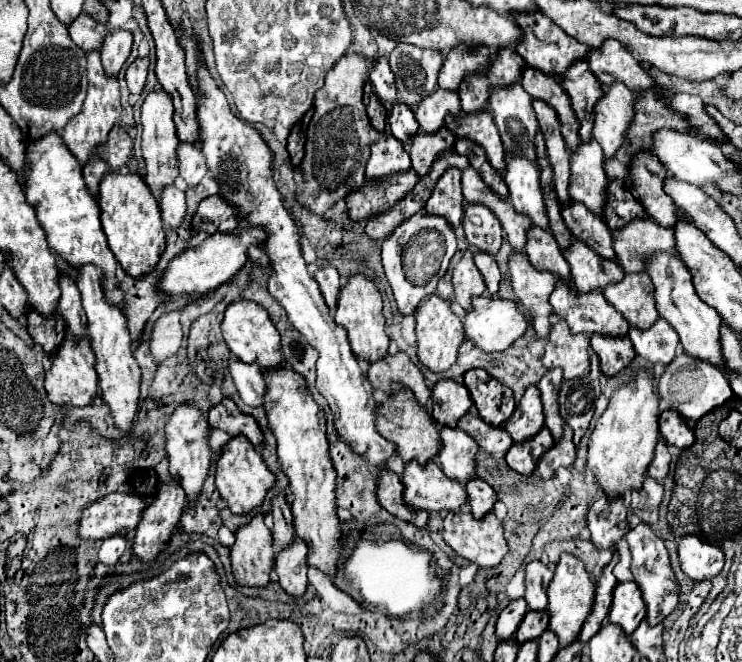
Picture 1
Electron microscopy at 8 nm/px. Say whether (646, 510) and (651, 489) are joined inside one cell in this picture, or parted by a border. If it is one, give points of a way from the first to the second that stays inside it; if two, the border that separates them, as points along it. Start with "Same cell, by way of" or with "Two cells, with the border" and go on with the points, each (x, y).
Same cell, by way of (649, 504)

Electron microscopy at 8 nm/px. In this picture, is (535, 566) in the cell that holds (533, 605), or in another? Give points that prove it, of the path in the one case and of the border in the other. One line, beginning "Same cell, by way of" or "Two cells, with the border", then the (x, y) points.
Same cell, by way of (535, 586)

